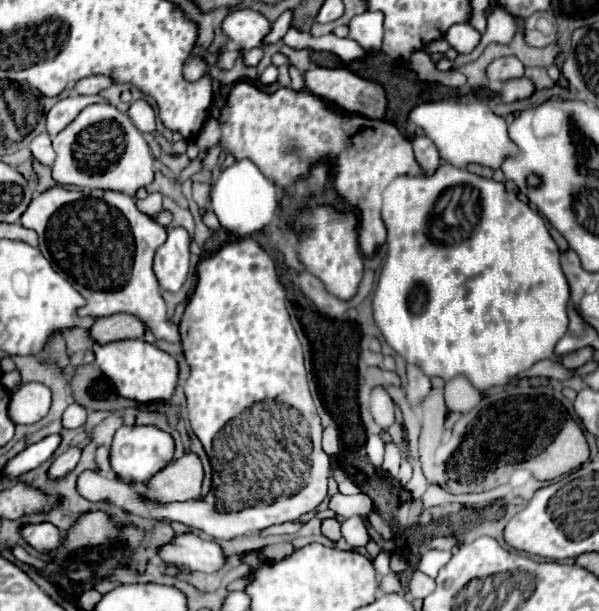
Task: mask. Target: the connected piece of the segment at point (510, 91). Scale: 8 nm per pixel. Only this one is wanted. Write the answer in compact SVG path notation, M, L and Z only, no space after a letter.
M517 78L517 80L507 80L503 90L501 90L501 98L505 102L515 102L515 100L525 100L529 96L535 94L535 84L529 78Z

